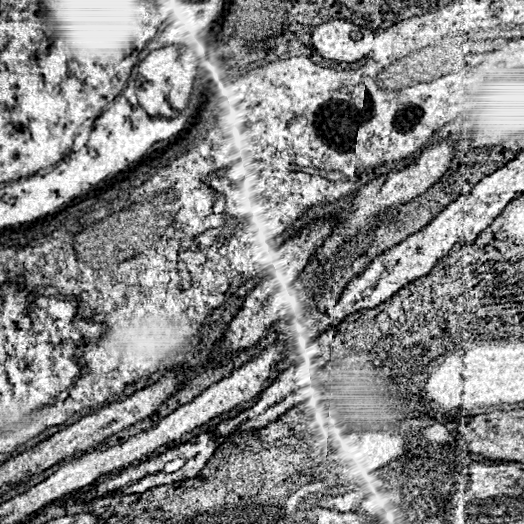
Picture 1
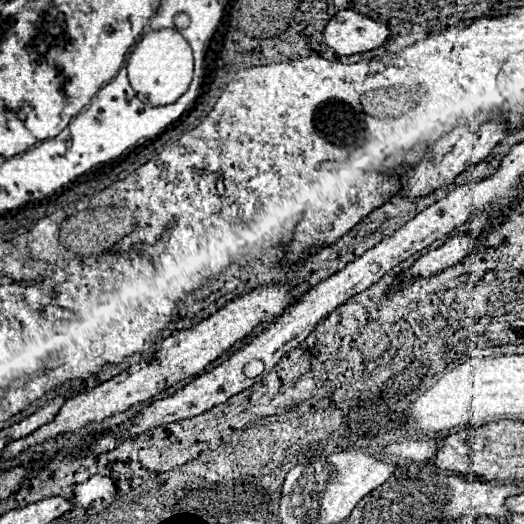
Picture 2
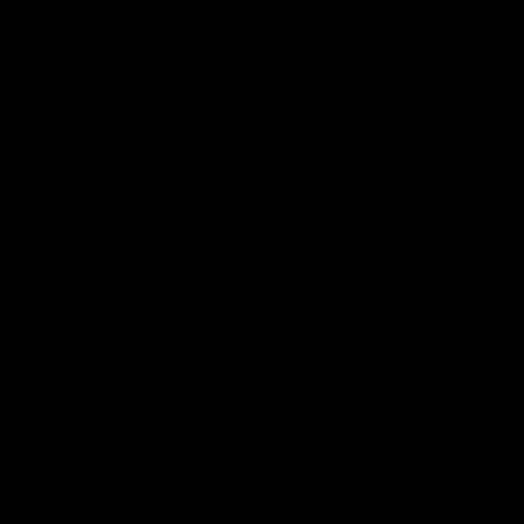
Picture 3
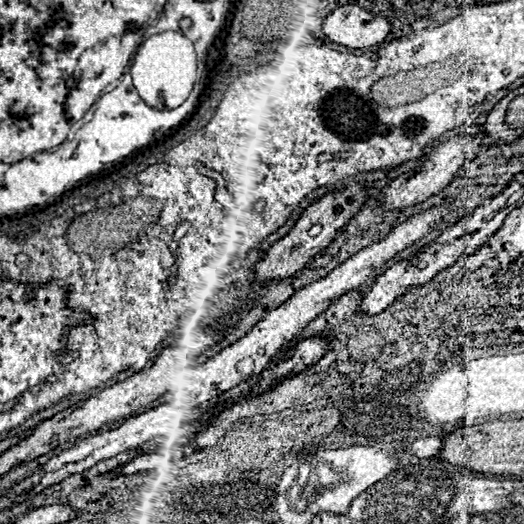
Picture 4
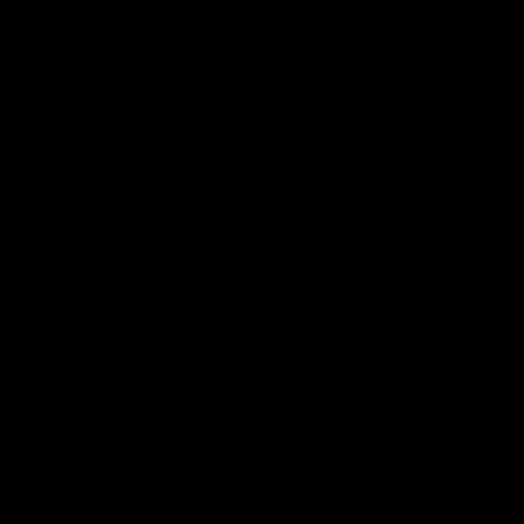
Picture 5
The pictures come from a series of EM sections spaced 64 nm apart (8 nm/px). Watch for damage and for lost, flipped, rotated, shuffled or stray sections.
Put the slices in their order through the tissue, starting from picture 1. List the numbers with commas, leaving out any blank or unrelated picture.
1, 4, 2

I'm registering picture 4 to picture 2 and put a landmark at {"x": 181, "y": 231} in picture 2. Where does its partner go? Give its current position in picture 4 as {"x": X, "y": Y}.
{"x": 186, "y": 233}

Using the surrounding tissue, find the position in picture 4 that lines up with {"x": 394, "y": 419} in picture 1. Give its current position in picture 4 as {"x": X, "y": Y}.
{"x": 398, "y": 432}

